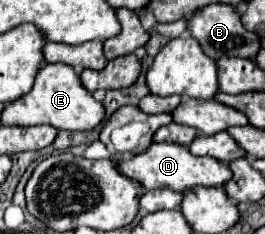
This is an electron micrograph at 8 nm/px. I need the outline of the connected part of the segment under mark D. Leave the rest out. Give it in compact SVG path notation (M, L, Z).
M151 144L145 152L135 154L133 158L117 160L117 170L139 182L145 190L153 188L171 188L175 192L187 192L193 186L223 186L231 178L231 170L227 164L217 162L213 158L199 158L189 152L189 148L179 144Z

